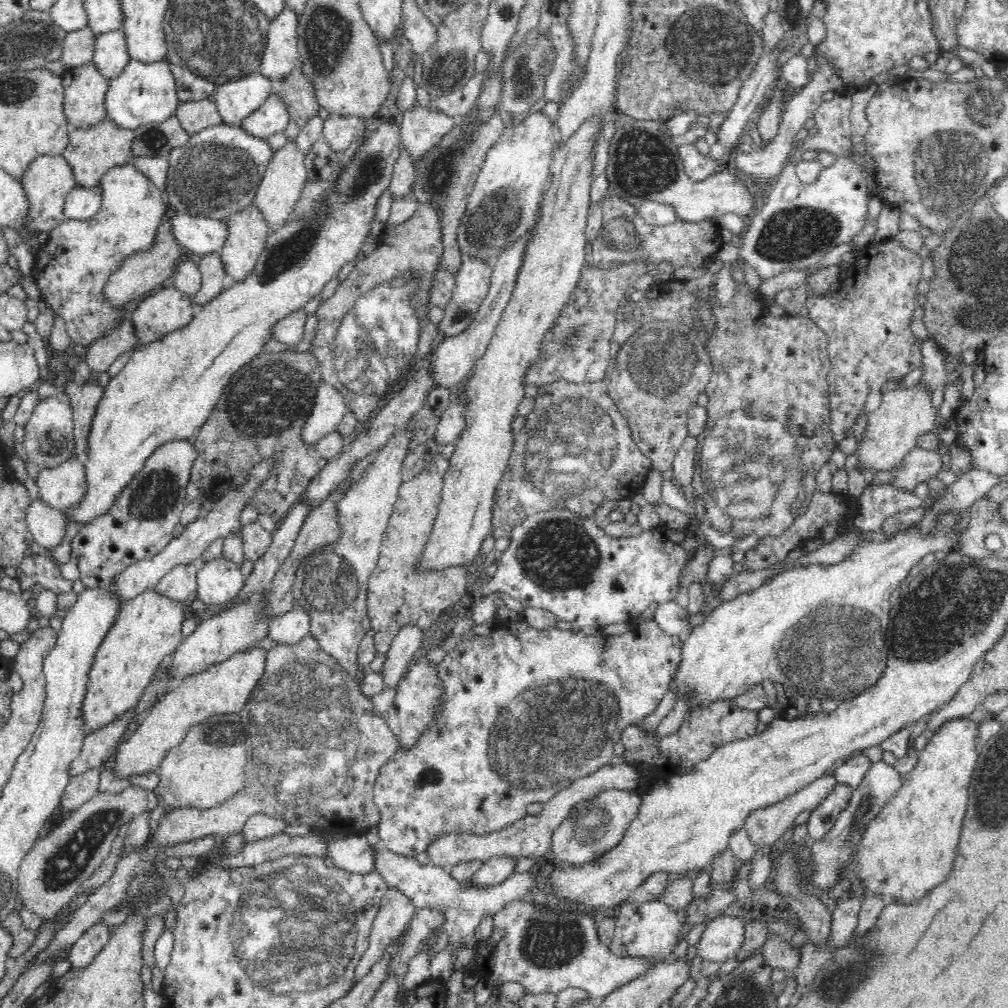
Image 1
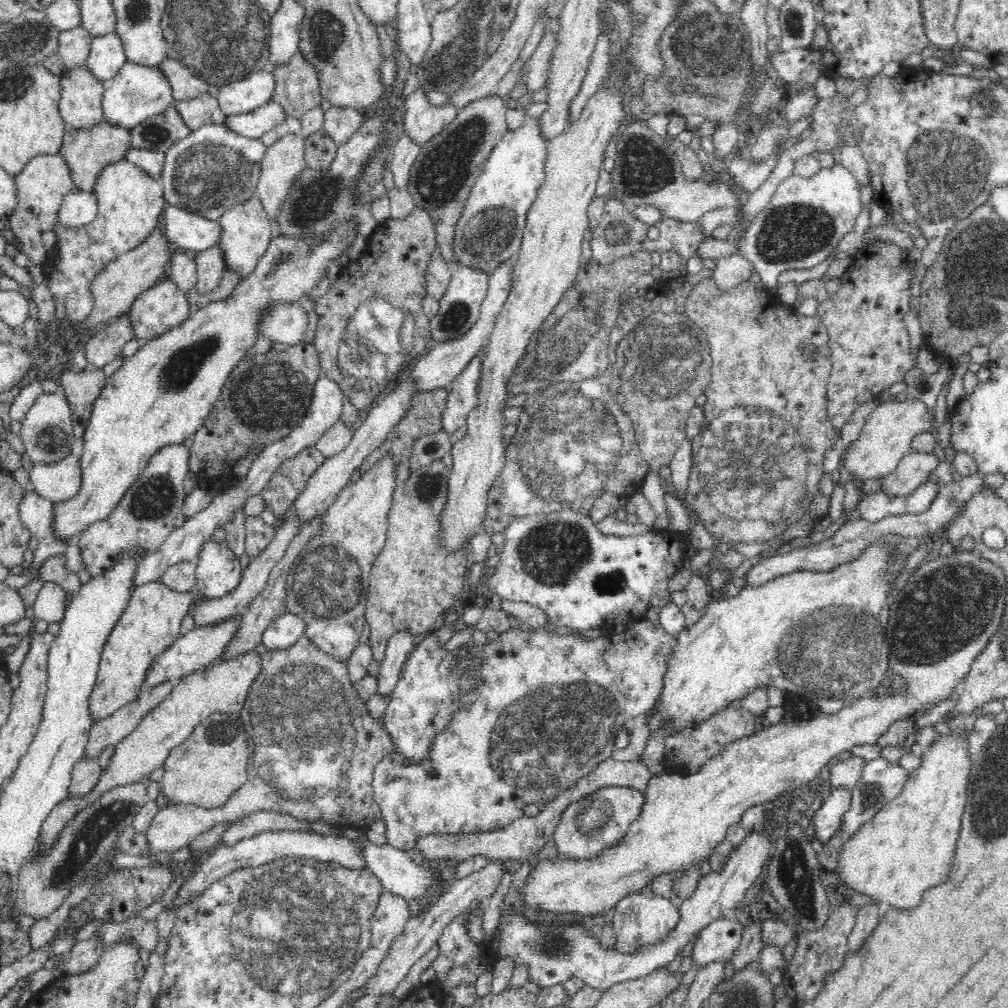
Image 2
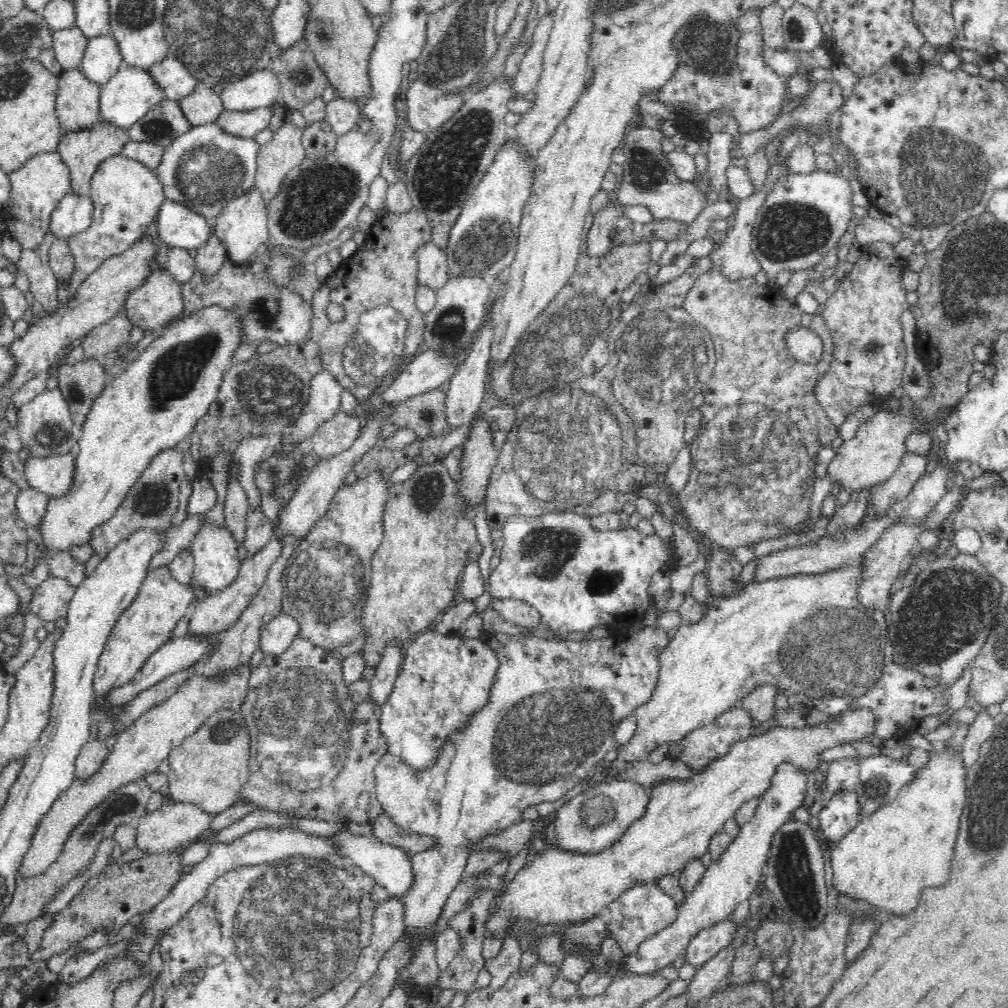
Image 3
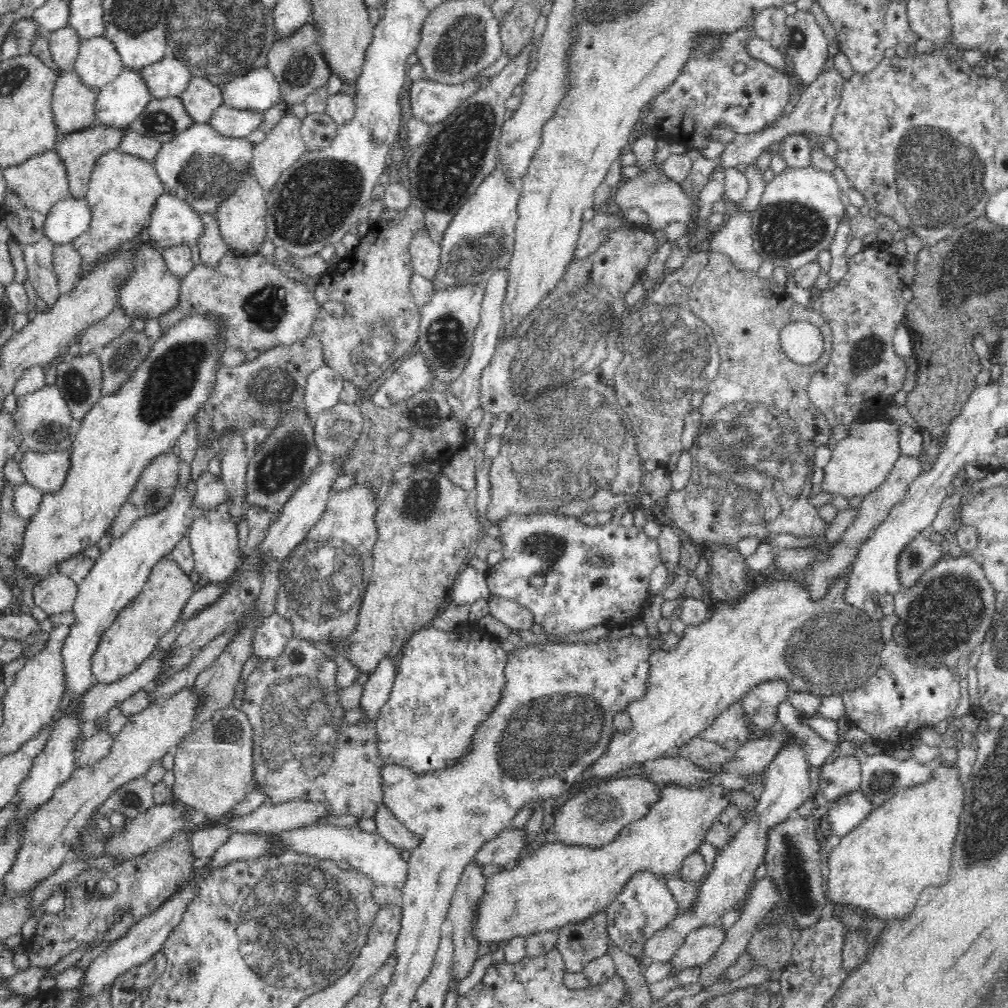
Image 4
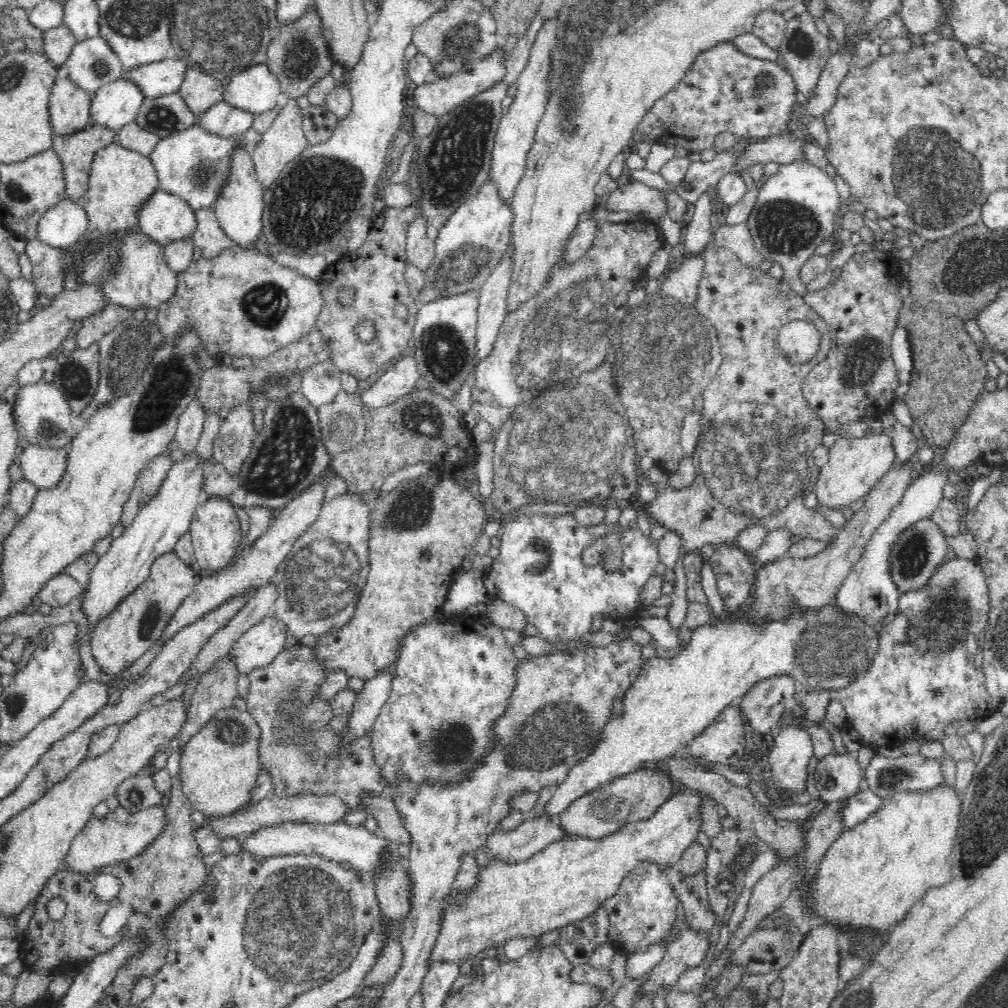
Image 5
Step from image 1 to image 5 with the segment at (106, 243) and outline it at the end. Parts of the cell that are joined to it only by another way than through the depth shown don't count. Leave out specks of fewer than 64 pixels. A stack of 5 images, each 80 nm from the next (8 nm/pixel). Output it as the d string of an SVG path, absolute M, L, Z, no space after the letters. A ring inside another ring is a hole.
M116 140L100 148L91 158L88 190L79 201L89 222L78 244L86 250L116 231L135 230L136 212L140 204L158 186L159 180L149 156L135 152Z

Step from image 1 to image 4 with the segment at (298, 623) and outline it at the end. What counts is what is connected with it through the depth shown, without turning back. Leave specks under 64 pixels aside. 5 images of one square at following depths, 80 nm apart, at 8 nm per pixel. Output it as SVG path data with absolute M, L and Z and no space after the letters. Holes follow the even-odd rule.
M272 613L254 628L251 634L250 655L258 658L260 663L274 660L282 654L293 634L290 623L282 619L282 616Z

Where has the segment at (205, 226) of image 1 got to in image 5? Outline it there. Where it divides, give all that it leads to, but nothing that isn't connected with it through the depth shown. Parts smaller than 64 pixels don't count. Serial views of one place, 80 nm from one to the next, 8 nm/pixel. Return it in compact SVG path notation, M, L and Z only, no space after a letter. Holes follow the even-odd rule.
M158 186L143 201L136 212L137 230L164 246L173 240L192 236L196 216L184 199Z

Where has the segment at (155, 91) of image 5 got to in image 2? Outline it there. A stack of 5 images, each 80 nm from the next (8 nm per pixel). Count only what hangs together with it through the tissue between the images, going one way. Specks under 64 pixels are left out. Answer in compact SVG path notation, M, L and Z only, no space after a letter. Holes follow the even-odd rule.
M167 57L156 68L160 69L162 77L168 81L174 102L196 98L202 92L208 92L209 84L193 75L184 63Z

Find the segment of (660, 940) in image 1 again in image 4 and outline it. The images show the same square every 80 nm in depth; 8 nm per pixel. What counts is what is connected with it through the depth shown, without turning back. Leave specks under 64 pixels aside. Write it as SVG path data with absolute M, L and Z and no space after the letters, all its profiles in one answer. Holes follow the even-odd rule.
M637 870L628 878L617 897L604 909L609 939L622 952L635 958L641 956L646 942L679 916L680 908L666 885L666 878L654 871Z

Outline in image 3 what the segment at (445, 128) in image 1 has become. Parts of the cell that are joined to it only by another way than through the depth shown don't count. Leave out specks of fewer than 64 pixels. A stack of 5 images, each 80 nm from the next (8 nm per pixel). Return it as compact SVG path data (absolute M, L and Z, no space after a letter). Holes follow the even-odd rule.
M420 78L410 83L407 99L409 124L425 134L441 127L464 106L463 92L446 92Z

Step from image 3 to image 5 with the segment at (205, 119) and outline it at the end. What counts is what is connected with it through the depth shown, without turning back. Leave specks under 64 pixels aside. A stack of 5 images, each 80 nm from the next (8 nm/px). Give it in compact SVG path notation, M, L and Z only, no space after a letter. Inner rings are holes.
M193 63L186 64L186 74L184 74L184 80L178 92L184 98L188 108L198 118L210 106L223 101L225 84L214 75L207 74L206 70L195 67Z

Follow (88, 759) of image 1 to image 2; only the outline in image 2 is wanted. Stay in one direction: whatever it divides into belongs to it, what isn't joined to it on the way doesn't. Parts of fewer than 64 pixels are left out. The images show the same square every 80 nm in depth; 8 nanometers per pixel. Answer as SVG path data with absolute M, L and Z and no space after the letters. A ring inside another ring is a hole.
M180 678L164 681L151 689L138 693L138 698L126 702L109 717L94 720L91 726L86 755L100 755L108 746L115 746L124 736L130 734L136 725L152 709L157 708L173 692Z

